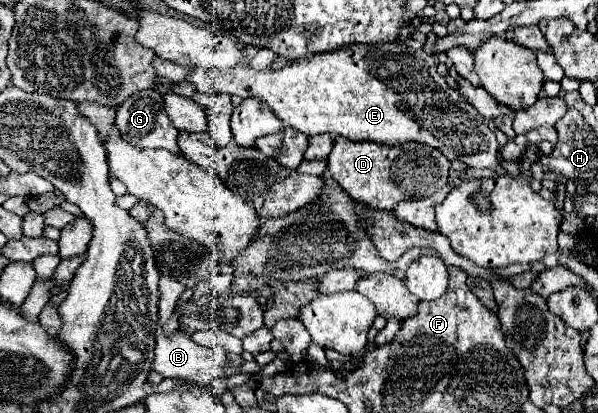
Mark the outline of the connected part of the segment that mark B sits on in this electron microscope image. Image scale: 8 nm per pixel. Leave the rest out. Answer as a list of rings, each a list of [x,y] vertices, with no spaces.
[[[173,332],[171,336],[165,336],[165,334],[157,336],[153,370],[157,370],[163,378],[185,378],[201,384],[211,384],[215,380],[225,378],[223,374],[225,364],[227,364],[227,352],[223,348],[199,346],[191,340],[189,334],[183,334],[183,332]]]

